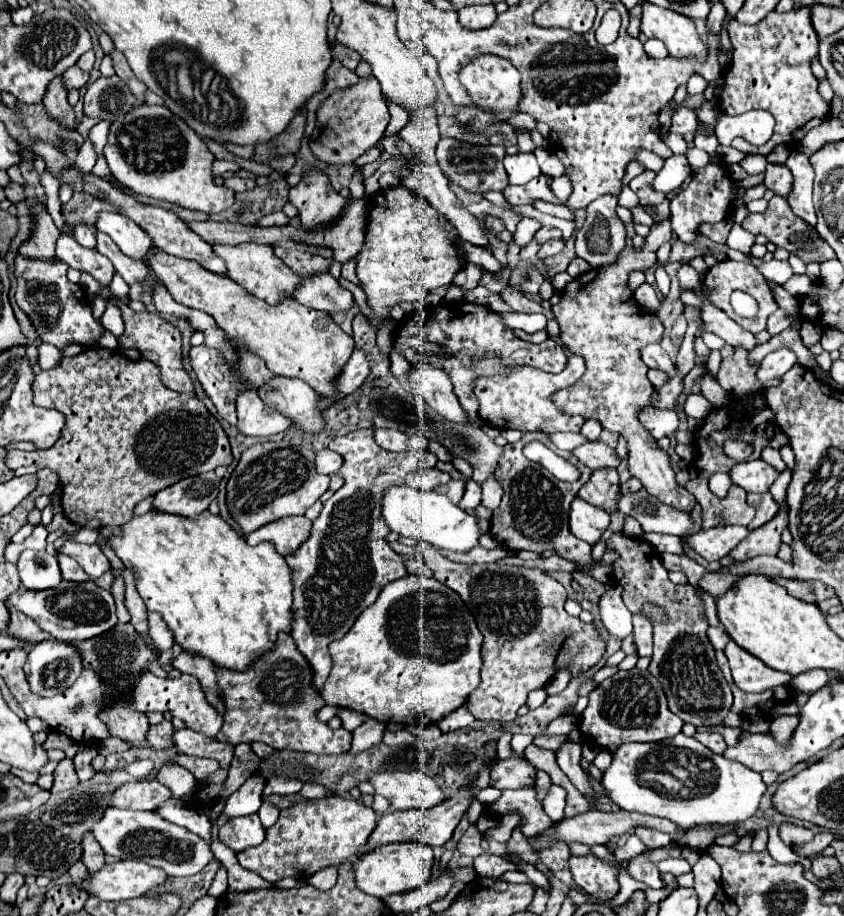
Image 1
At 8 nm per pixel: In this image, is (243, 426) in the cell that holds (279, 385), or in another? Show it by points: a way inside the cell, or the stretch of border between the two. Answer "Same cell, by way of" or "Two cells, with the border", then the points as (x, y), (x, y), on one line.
Two cells, with the border (257, 391), (258, 396), (271, 409), (277, 410), (278, 412), (287, 415), (287, 417), (290, 417), (292, 421), (292, 426)

